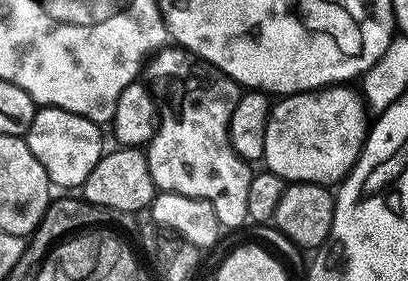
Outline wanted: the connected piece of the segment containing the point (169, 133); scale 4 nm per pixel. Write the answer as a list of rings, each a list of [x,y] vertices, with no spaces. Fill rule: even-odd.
[[[166,45],[152,56],[151,62],[144,68],[144,78],[153,79],[152,90],[159,100],[159,111],[163,118],[158,122],[157,132],[147,144],[149,168],[158,191],[183,193],[187,197],[199,197],[211,201],[215,217],[219,217],[222,228],[246,226],[247,193],[251,186],[254,168],[246,160],[240,159],[229,144],[229,122],[235,105],[241,100],[243,91],[233,79],[218,71],[215,67],[198,59],[183,47]]]

